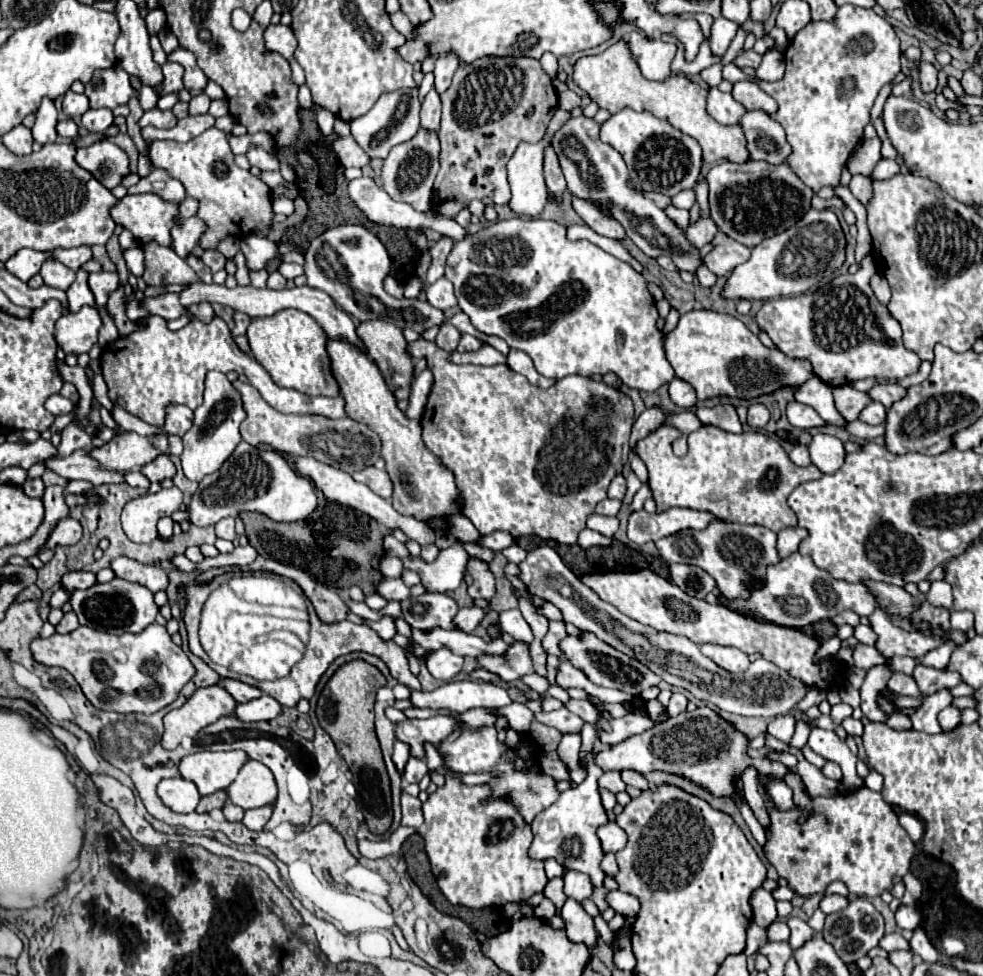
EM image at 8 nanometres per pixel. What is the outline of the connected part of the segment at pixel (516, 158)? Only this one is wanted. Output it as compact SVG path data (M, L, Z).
M557 110L549 123L545 137L539 142L531 144L529 142L521 142L513 154L513 158L507 164L507 174L509 174L509 186L511 186L511 202L509 208L519 214L519 216L531 216L537 218L543 212L543 206L547 202L547 186L543 180L543 148L547 147L550 139L554 136L555 132L561 128L561 124L569 118L569 112L565 110Z

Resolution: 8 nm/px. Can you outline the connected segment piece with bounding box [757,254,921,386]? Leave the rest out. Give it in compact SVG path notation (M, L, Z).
M867 254L861 260L859 270L855 274L841 274L833 278L827 286L809 294L765 302L757 312L757 324L765 334L769 334L773 344L783 354L787 354L789 358L809 360L813 366L813 372L829 386L843 386L861 378L885 378L885 380L897 382L909 374L915 374L919 370L921 360L915 352L903 346L899 322L889 314L887 306L879 304L879 300L875 298L869 286L869 280L875 272L877 272L875 260L871 254Z

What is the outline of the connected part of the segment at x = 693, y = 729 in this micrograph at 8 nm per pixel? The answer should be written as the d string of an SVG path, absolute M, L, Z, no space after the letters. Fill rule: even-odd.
M703 706L693 710L693 714L683 712L675 718L667 718L665 722L655 724L651 730L639 736L631 736L621 744L609 746L607 750L593 754L593 758L595 758L595 764L603 770L629 768L639 774L647 774L651 770L683 774L689 780L711 790L715 796L727 796L727 798L733 796L733 774L741 774L747 764L755 764L757 772L777 778L777 782L769 786L769 794L779 810L789 810L793 806L791 790L781 782L781 776L785 774L787 766L779 762L769 762L765 758L753 760L745 754L745 750L747 750L747 738L741 732L737 732L729 722L721 720L711 708Z

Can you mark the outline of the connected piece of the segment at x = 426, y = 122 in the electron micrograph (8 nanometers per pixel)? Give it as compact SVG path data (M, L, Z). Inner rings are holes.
M431 90L425 96L425 102L421 106L421 128L431 130L431 132L439 132L439 118L441 118L441 102L439 102L439 94L435 90Z

